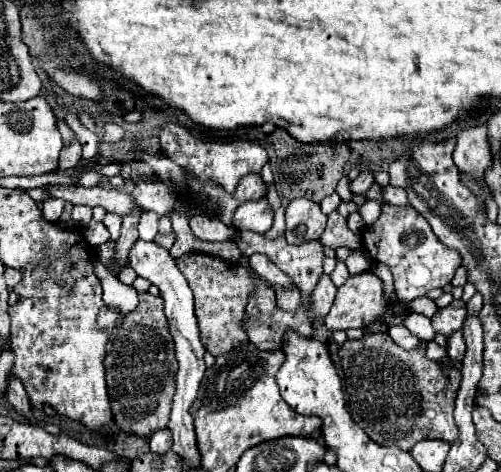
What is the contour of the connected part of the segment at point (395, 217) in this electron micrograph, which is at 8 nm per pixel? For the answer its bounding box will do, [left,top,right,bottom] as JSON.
[363,203,461,301]

